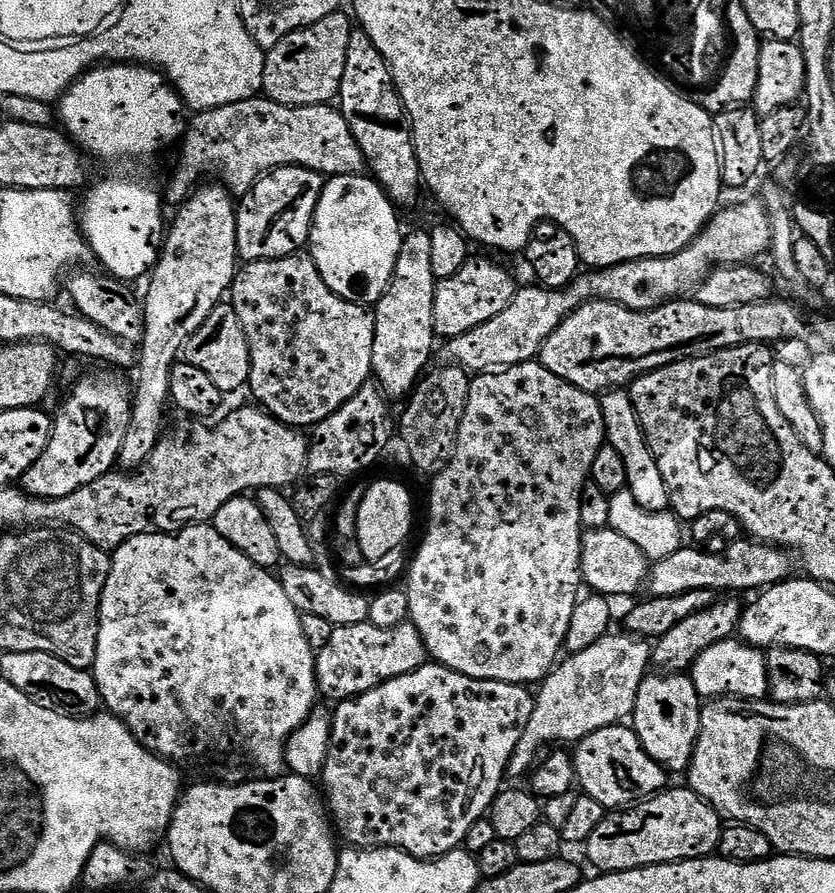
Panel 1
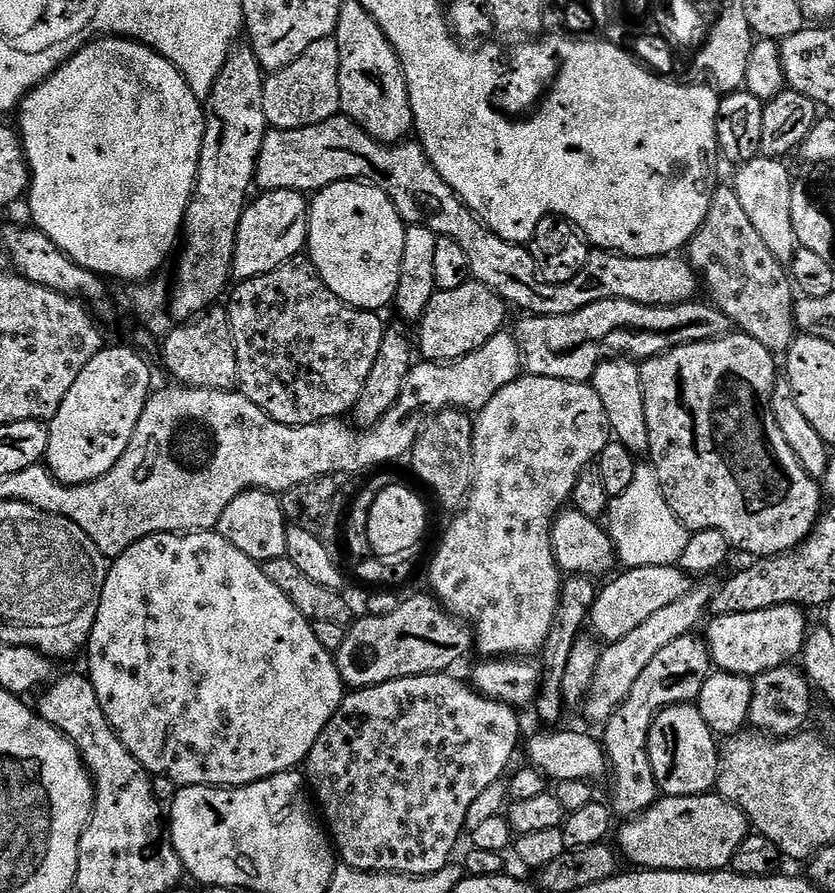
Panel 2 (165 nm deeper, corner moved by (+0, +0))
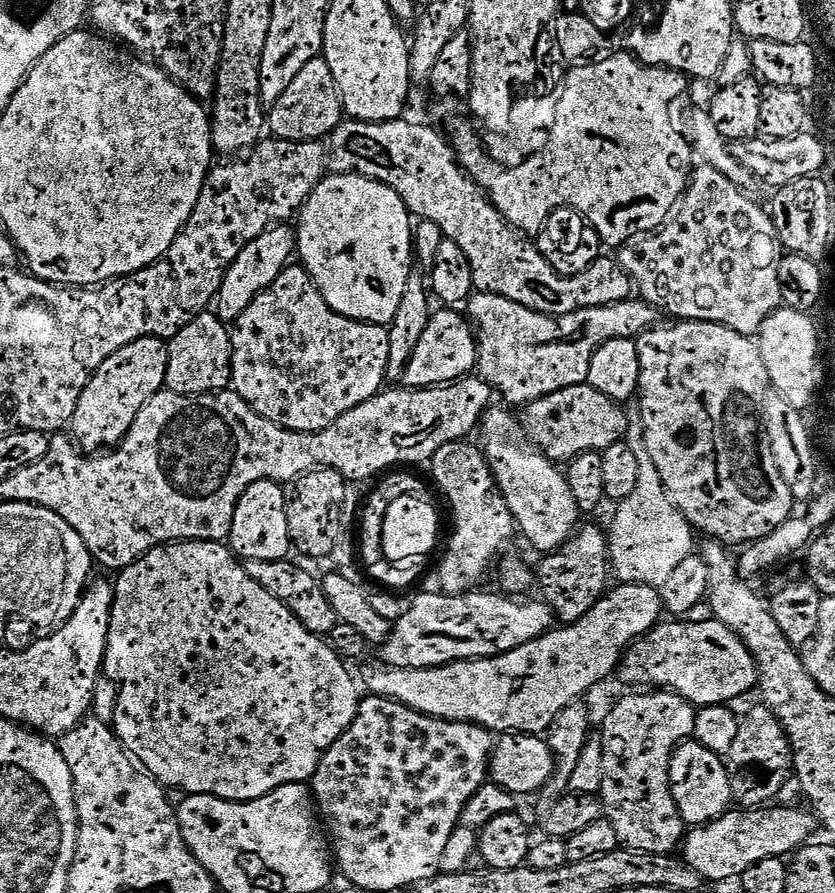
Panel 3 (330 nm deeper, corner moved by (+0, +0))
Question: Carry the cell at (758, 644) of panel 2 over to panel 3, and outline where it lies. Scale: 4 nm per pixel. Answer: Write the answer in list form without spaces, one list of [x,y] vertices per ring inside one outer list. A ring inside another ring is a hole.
[[[707,618],[708,620],[696,620],[693,624],[684,624],[688,622],[668,622],[672,624],[657,623],[656,627],[649,630],[645,636],[639,636],[633,644],[628,645],[619,665],[618,676],[621,676],[628,684],[641,684],[644,690],[667,690],[681,696],[683,700],[688,700],[693,706],[703,706],[706,704],[728,704],[736,700],[739,696],[744,696],[748,691],[755,689],[758,684],[758,671],[756,659],[752,656],[752,651],[745,647],[743,638],[738,635],[730,626],[715,618]]]

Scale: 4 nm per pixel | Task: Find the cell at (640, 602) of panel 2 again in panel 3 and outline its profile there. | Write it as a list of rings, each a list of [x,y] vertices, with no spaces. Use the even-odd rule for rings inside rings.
[[[617,583],[607,594],[587,612],[581,620],[574,620],[565,623],[564,628],[559,626],[553,627],[551,630],[539,636],[536,640],[526,642],[522,646],[518,646],[509,652],[503,652],[497,656],[478,656],[475,660],[453,660],[451,662],[441,662],[435,666],[425,666],[422,668],[401,668],[399,666],[389,666],[384,664],[368,664],[364,668],[364,680],[362,676],[362,684],[367,691],[376,696],[389,696],[396,699],[401,704],[406,704],[417,712],[425,712],[428,716],[438,716],[443,720],[467,720],[469,722],[482,724],[485,728],[496,734],[512,733],[512,734],[544,734],[552,727],[554,718],[566,706],[575,703],[581,699],[583,692],[588,692],[595,686],[599,680],[604,680],[608,675],[617,671],[618,665],[628,647],[633,644],[639,636],[645,636],[649,630],[656,627],[662,616],[662,601],[660,598],[660,588],[651,584],[625,584]]]

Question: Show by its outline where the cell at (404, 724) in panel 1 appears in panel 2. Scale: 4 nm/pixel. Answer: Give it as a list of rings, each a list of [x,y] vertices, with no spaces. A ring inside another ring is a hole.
[[[440,674],[437,675],[435,679],[433,679],[432,676],[407,676],[401,680],[391,680],[385,684],[379,684],[373,688],[361,688],[359,690],[349,691],[340,704],[339,710],[334,714],[334,718],[330,718],[330,722],[326,726],[326,730],[322,730],[322,734],[318,738],[318,742],[314,742],[314,746],[310,750],[310,754],[306,761],[306,769],[308,768],[308,772],[306,771],[307,783],[310,785],[310,788],[312,784],[313,789],[311,788],[311,791],[314,793],[314,796],[314,791],[316,791],[317,797],[315,796],[315,799],[318,801],[318,804],[318,799],[320,799],[320,804],[324,807],[325,817],[323,816],[323,819],[326,821],[327,831],[330,833],[330,839],[334,845],[335,851],[338,853],[339,859],[343,861],[343,863],[350,865],[351,868],[357,868],[363,872],[402,872],[405,876],[429,876],[438,870],[449,867],[451,860],[448,859],[451,858],[452,851],[455,850],[456,843],[460,840],[460,835],[462,835],[463,832],[465,835],[466,814],[470,814],[470,805],[478,799],[478,794],[482,794],[482,790],[486,790],[486,786],[497,783],[497,781],[503,777],[500,775],[502,775],[504,771],[506,771],[505,773],[509,771],[508,763],[511,762],[512,755],[516,752],[516,747],[518,747],[519,744],[521,747],[522,736],[520,740],[520,720],[516,716],[519,716],[517,709],[513,708],[511,704],[503,704],[497,700],[491,700],[490,697],[482,695],[481,692],[477,692],[471,683],[463,684],[462,681],[455,680],[455,678],[452,677],[452,674]]]

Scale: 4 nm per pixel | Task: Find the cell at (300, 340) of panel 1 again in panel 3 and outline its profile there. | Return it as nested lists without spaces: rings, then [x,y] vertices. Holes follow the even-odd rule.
[[[289,266],[242,310],[232,334],[231,387],[260,416],[295,432],[321,432],[385,387],[390,338],[383,324],[351,320],[331,308],[303,266]]]

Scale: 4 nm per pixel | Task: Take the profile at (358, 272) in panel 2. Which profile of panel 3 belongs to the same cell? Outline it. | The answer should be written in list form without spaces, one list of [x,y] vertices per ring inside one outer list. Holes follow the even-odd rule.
[[[352,172],[325,176],[300,209],[300,225],[295,225],[294,231],[298,256],[304,259],[301,260],[303,267],[312,275],[312,281],[328,305],[351,320],[387,326],[394,314],[398,314],[406,284],[414,275],[414,216],[392,185],[380,180],[355,176]]]

